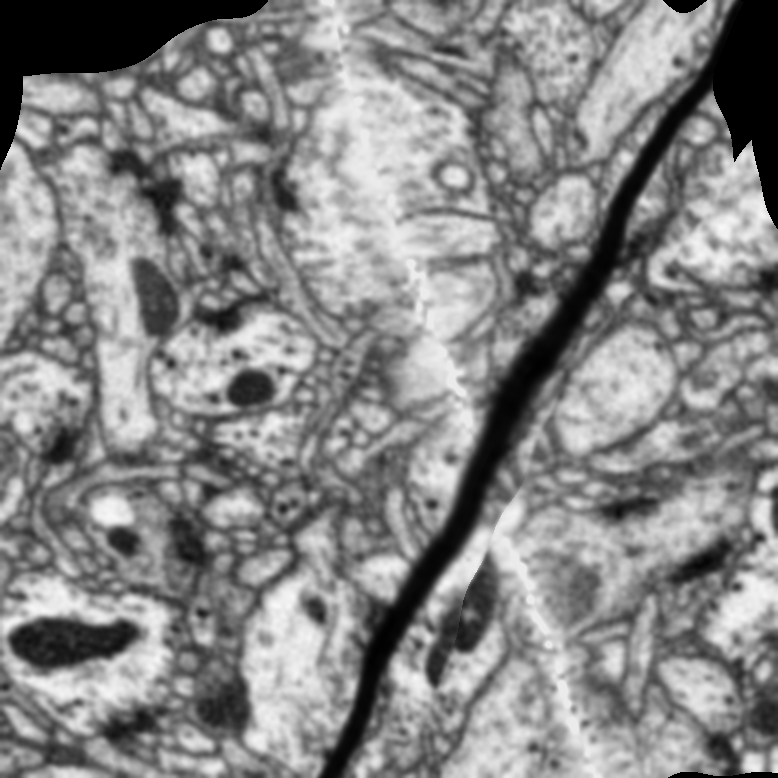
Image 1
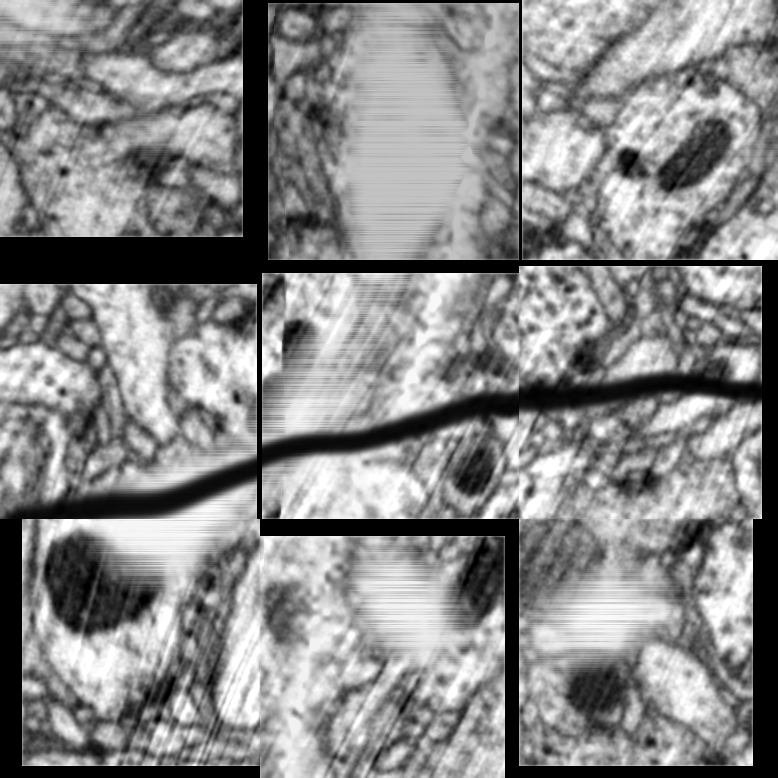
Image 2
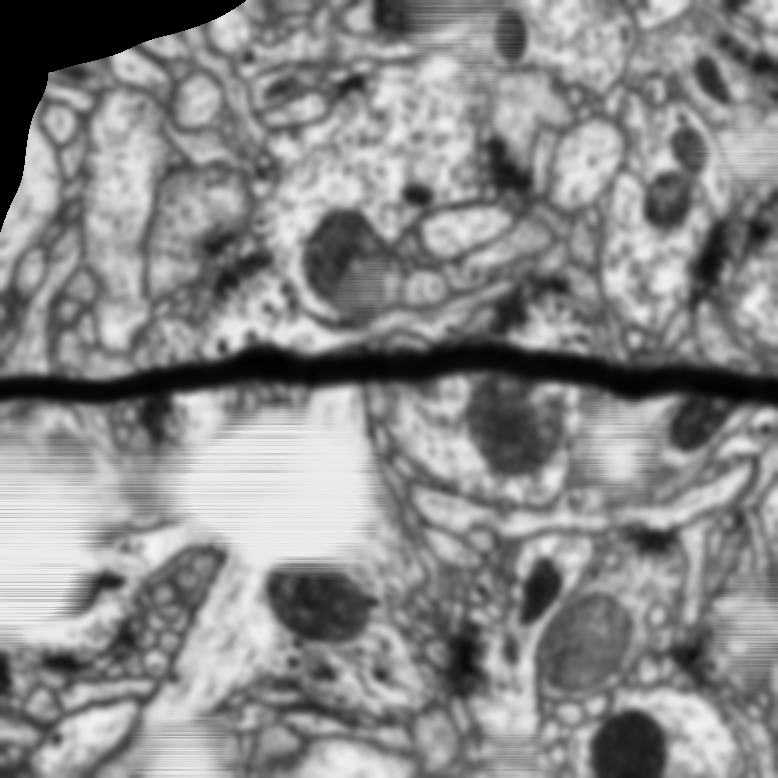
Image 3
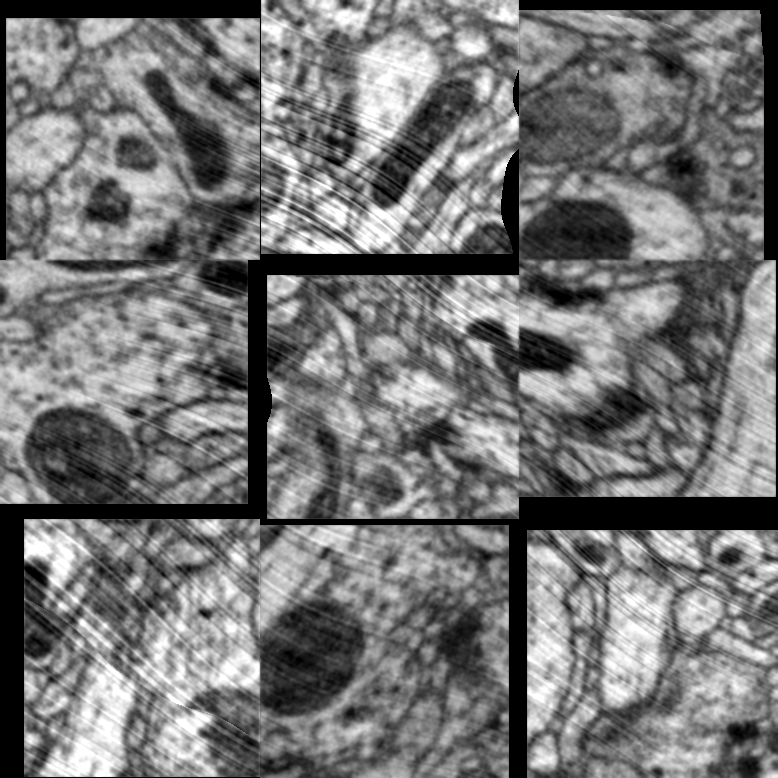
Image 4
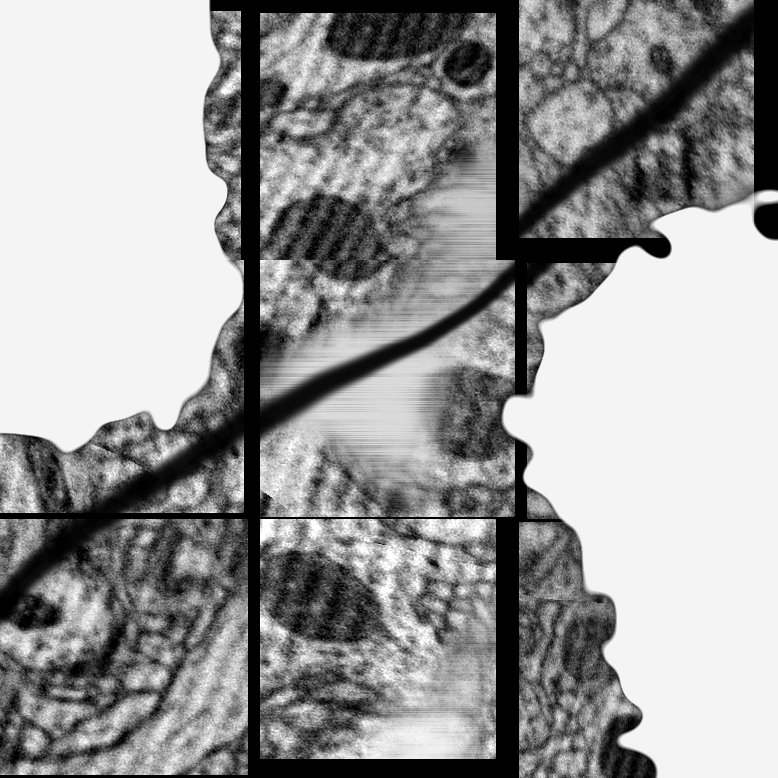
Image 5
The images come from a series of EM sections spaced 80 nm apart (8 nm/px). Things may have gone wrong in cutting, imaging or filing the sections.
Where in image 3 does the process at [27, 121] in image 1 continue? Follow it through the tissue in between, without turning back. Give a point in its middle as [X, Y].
[62, 122]

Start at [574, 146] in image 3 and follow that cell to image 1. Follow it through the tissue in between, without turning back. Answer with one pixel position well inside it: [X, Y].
[573, 205]

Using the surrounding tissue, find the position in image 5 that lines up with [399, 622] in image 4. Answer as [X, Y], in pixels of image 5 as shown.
[405, 593]

